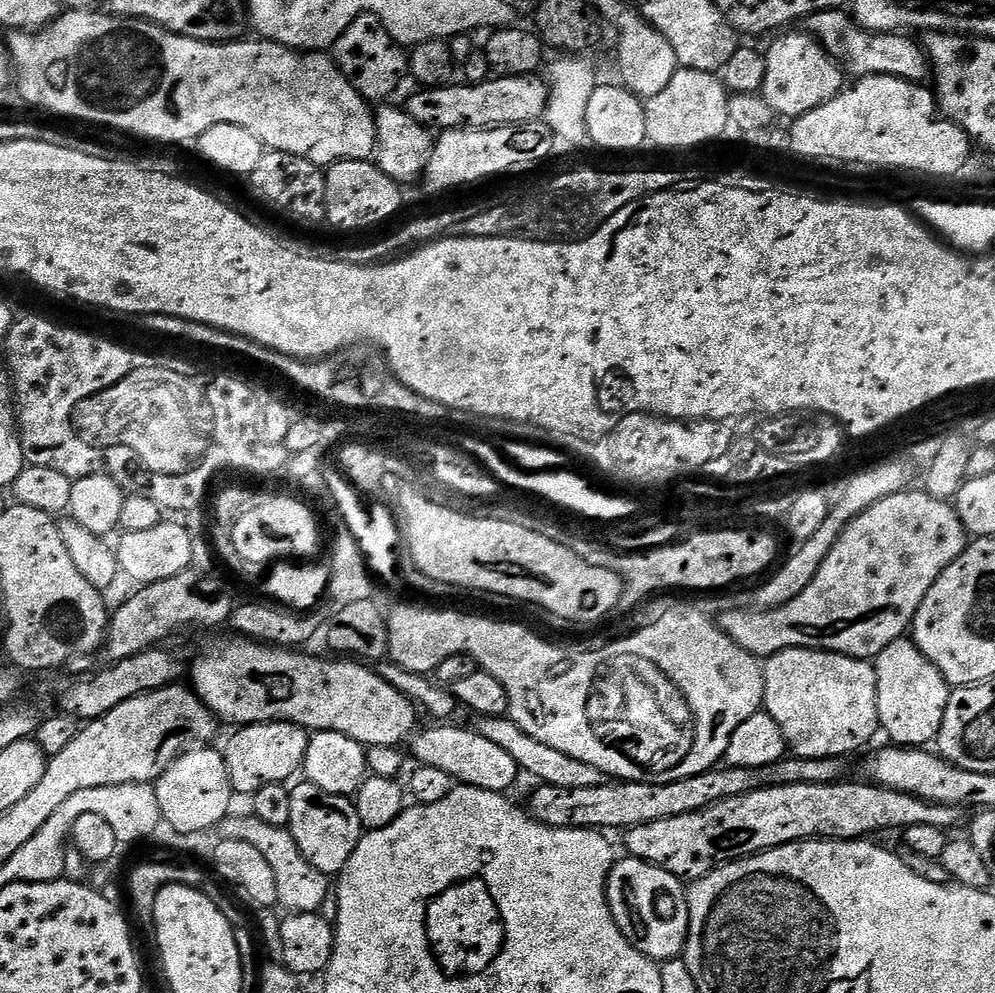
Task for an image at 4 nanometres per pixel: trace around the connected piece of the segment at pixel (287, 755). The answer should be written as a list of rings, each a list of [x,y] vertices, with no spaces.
[[[271,720],[265,724],[246,724],[233,732],[236,733],[222,747],[233,793],[241,792],[244,798],[251,798],[267,784],[288,784],[291,776],[303,769],[310,735],[307,728],[285,720]]]

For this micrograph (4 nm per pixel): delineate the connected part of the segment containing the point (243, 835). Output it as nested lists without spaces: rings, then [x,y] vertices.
[[[254,815],[245,816],[245,820],[229,818],[224,821],[223,839],[250,842],[250,846],[254,846],[266,858],[266,863],[274,870],[281,909],[288,908],[284,910],[289,913],[320,912],[323,904],[327,900],[329,903],[330,900],[330,877],[322,874],[322,870],[314,870],[314,866],[310,866],[310,862],[306,862],[306,858],[302,858],[302,850],[298,850],[298,842],[294,842],[292,833],[287,828],[266,826],[266,822],[262,822]]]

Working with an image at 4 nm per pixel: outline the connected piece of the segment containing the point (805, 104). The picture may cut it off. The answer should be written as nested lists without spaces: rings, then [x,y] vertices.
[[[792,32],[789,36],[777,35],[773,39],[777,40],[766,48],[766,78],[762,95],[777,117],[795,118],[806,114],[837,96],[846,84],[845,73],[832,57],[811,36],[800,32]]]

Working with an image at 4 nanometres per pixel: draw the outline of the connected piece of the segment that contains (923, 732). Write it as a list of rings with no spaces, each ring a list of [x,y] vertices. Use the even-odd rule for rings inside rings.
[[[910,638],[890,642],[882,654],[874,657],[878,678],[878,718],[883,735],[888,735],[893,745],[919,748],[937,739],[946,714],[950,686],[942,674],[918,650]]]

